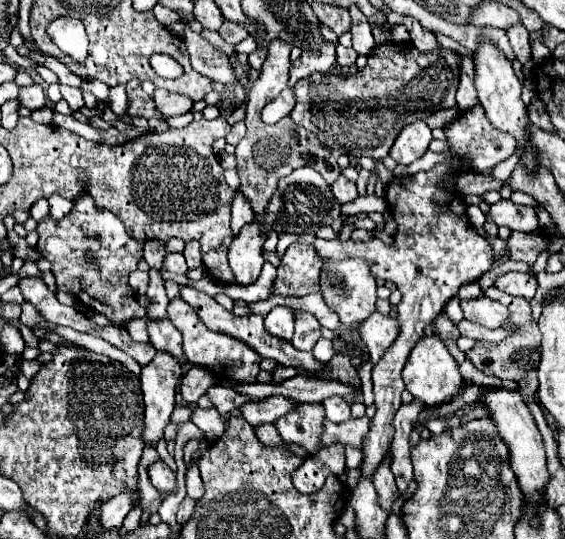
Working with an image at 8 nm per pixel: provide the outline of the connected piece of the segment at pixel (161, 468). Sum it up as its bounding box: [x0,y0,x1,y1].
[147,460,177,492]

